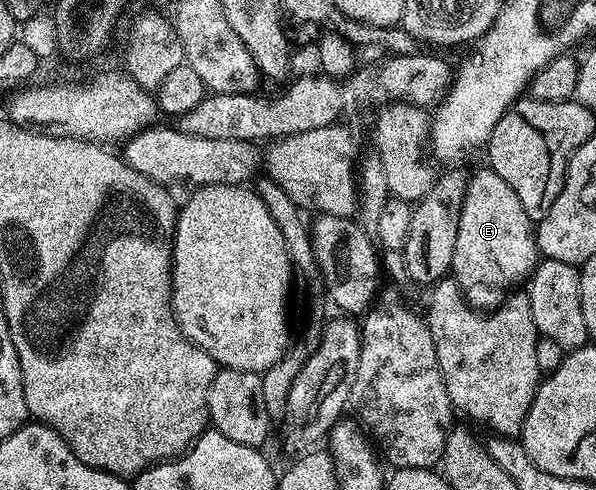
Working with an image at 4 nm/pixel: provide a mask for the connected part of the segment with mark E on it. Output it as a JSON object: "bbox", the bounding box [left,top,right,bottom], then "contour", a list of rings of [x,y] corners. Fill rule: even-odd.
{"bbox":[451,167,537,310],"contour":[[[491,167],[474,172],[468,179],[468,190],[460,207],[451,270],[465,300],[477,310],[499,308],[509,293],[531,277],[537,263],[536,229],[522,202],[518,202],[518,194]]]}

